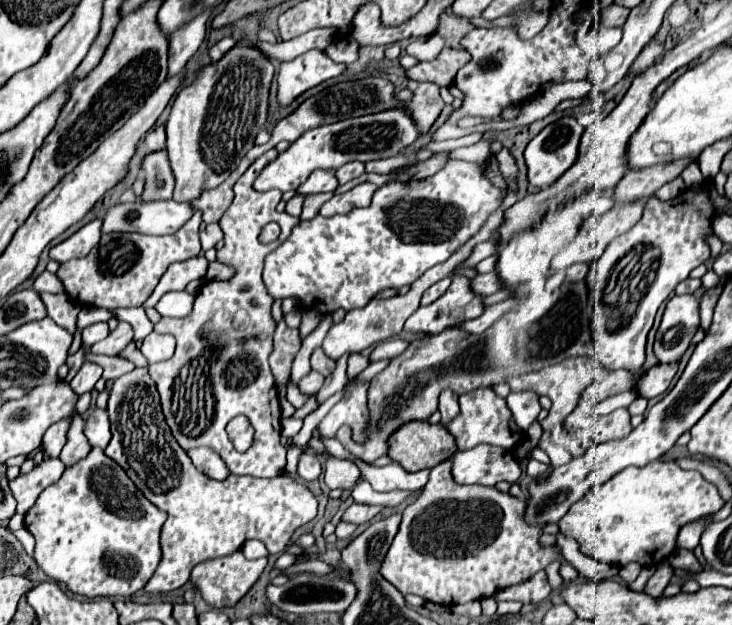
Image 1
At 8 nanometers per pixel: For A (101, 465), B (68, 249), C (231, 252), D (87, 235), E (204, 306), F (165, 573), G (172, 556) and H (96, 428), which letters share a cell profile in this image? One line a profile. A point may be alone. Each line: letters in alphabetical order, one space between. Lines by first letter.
A
B D
C E
F G
H

